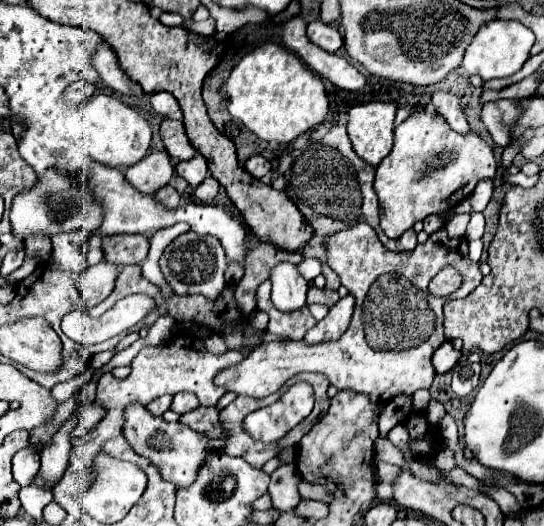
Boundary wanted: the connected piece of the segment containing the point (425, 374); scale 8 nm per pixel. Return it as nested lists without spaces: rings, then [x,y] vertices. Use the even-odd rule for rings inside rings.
[[[355,224],[327,238],[327,256],[329,266],[339,274],[341,284],[355,298],[355,310],[347,332],[335,342],[313,346],[303,340],[263,342],[239,364],[221,370],[213,378],[217,386],[241,396],[265,398],[277,392],[295,374],[317,372],[337,390],[351,388],[369,394],[377,404],[385,404],[401,394],[411,396],[421,388],[431,388],[435,378],[431,358],[445,342],[443,304],[451,298],[469,296],[483,278],[479,266],[467,258],[467,238],[453,240],[447,236],[445,228],[441,228],[413,252],[391,252],[379,242],[369,224]],[[447,266],[463,276],[463,284],[455,294],[437,298],[429,292],[429,282]]]

